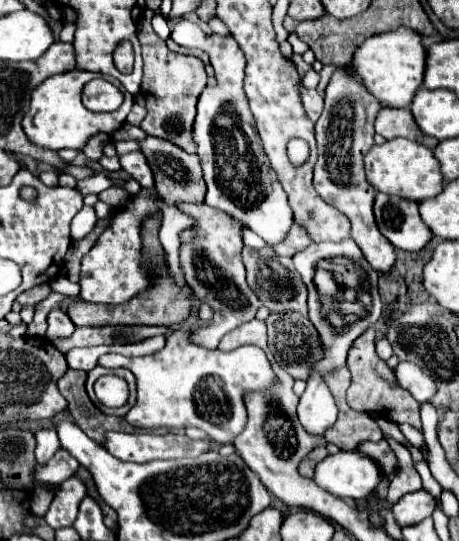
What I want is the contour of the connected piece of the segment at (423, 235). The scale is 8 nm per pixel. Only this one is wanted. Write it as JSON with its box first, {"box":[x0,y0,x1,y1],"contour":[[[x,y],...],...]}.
{"box":[375,192,433,250],"contour":[[[379,192],[375,196],[375,218],[381,234],[399,250],[423,250],[433,238],[433,232],[421,220],[419,202]]]}

